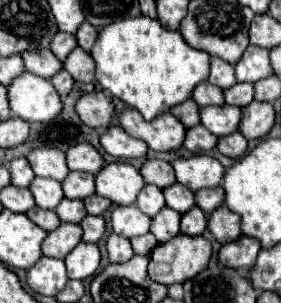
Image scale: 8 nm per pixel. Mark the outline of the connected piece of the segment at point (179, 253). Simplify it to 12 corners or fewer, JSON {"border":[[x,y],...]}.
{"border":[[178,235],[150,253],[156,283],[184,283],[204,271],[212,245]]}

